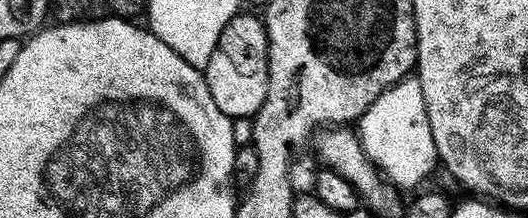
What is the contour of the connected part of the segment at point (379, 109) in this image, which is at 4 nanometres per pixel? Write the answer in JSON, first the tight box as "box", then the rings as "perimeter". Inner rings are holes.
{"box":[358,76,438,190],"perimeter":[[[415,76],[394,84],[358,120],[358,137],[364,155],[373,162],[393,187],[412,190],[435,166],[438,166],[434,136],[426,116],[426,100],[422,100],[422,84]]]}

